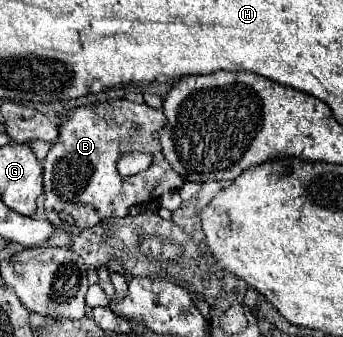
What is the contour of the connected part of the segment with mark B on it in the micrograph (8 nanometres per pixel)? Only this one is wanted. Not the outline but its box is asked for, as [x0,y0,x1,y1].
[43,100,183,220]

